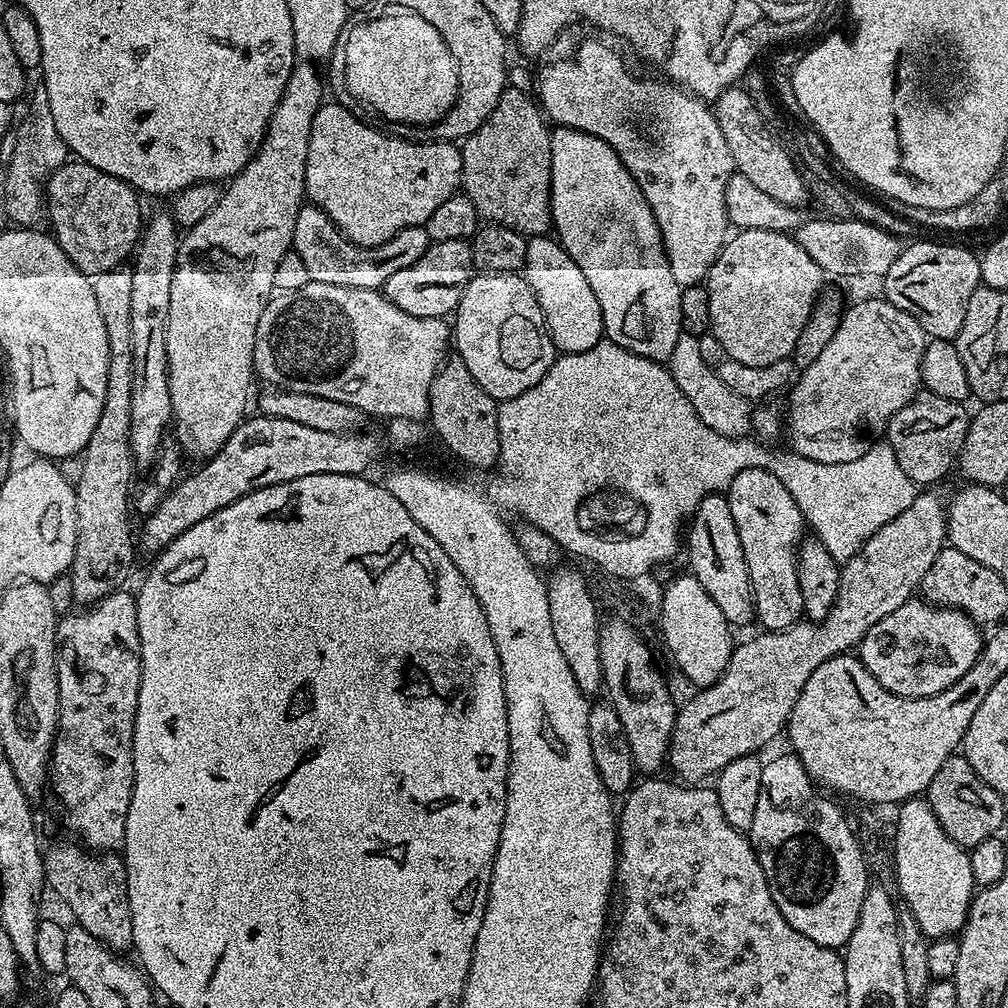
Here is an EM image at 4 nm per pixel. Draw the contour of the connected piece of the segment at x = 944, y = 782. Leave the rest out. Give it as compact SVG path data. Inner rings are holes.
M962 754L942 762L942 770L934 774L926 799L942 830L965 850L970 850L978 846L978 842L986 842L986 838L997 835L1001 831L999 828L1004 824L1005 797L1000 796L998 790L994 790L994 786L982 782L974 766L970 766L970 762Z

